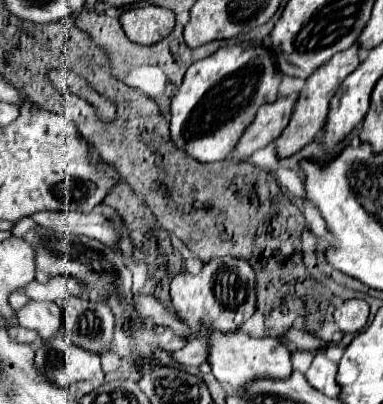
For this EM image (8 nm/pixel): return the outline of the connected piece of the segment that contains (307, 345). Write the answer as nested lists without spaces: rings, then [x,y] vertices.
[[[290,329],[282,337],[282,343],[290,345],[290,347],[296,347],[298,351],[324,351],[324,343],[304,329]]]

